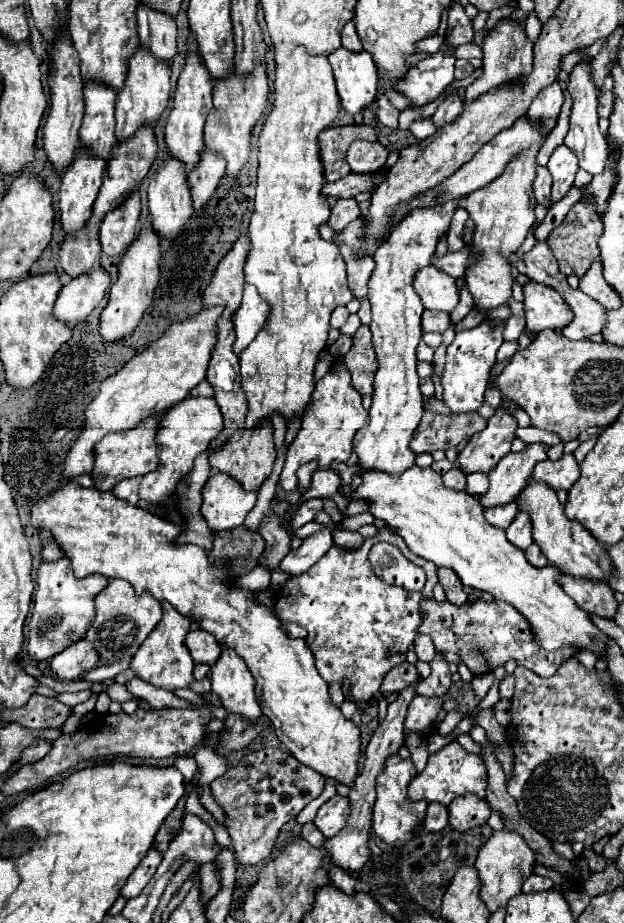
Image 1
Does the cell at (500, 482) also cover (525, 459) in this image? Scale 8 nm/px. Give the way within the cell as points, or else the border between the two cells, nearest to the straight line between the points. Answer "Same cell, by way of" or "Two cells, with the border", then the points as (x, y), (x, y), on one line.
Same cell, by way of (522, 475)

